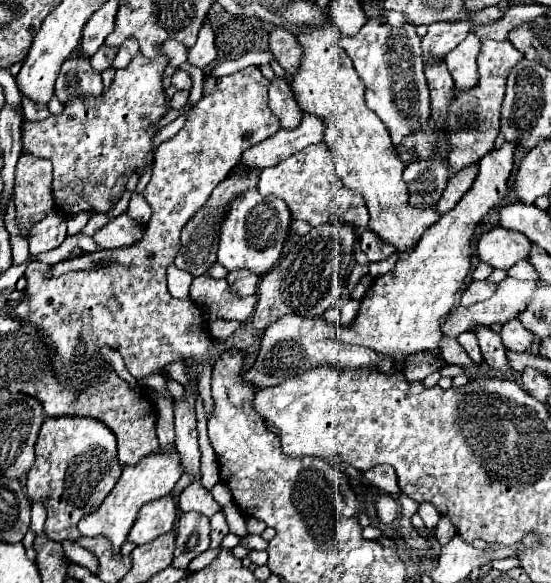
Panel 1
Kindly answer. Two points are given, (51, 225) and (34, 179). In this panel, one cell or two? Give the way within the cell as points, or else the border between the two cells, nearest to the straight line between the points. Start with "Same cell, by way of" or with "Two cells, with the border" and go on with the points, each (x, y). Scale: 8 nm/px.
Two cells, with the border (29, 239), (29, 233), (31, 232), (31, 229), (33, 229), (33, 227), (37, 225), (38, 222), (41, 222), (52, 210), (57, 209)

